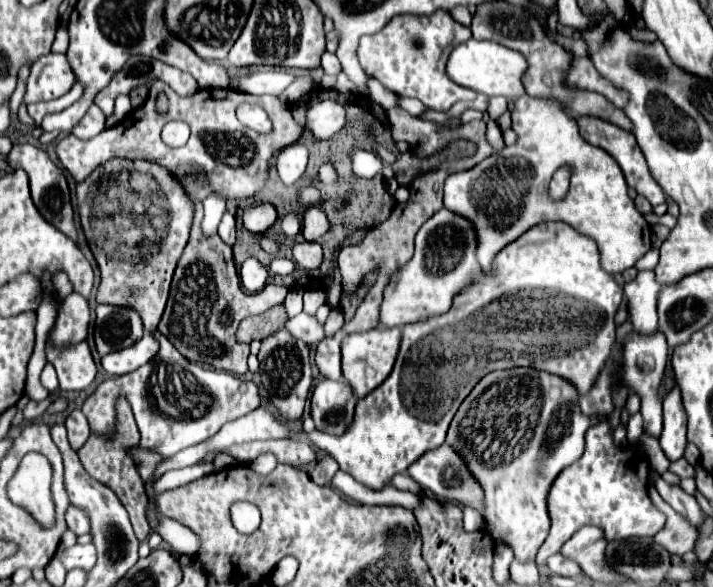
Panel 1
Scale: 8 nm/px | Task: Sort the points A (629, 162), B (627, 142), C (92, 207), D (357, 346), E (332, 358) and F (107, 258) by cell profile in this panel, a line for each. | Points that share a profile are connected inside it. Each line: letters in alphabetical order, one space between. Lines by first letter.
A B
C F
D
E

